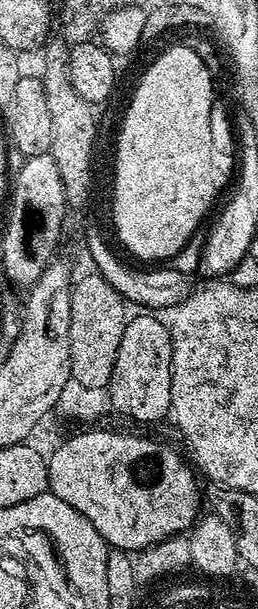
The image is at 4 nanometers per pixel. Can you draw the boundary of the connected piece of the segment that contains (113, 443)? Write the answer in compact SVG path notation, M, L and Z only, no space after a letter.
M105 428L77 432L70 440L63 441L54 450L53 456L51 452L48 457L48 491L63 498L67 506L79 510L79 514L83 514L83 518L99 530L110 549L137 554L152 544L188 533L198 521L197 507L202 506L203 496L199 486L197 490L198 473L186 457L185 460L171 445L152 440L149 436L136 436L133 432L108 432Z

